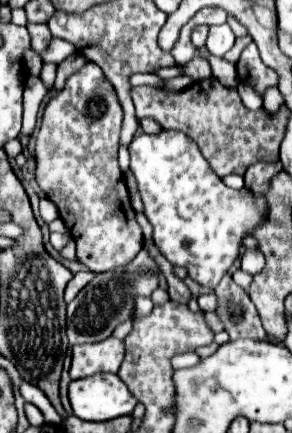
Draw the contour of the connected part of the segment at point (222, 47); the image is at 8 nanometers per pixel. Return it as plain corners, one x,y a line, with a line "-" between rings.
228,24
210,26
210,34
206,40
206,48
214,56
224,56
234,46
234,32

